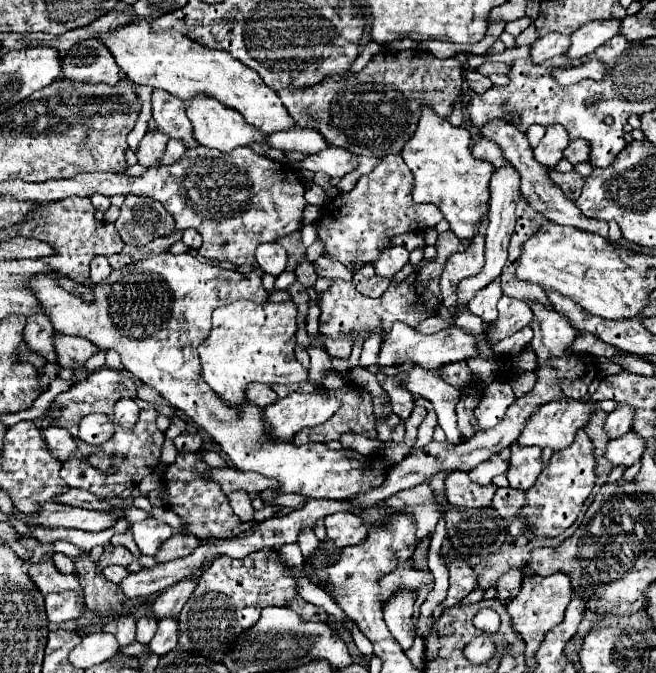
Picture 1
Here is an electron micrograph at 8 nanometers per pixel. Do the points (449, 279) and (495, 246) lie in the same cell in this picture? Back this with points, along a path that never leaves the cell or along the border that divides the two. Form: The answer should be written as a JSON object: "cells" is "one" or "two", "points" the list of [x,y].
{"cells":"two","points":[[454,310],[455,294],[459,282],[466,277],[478,274],[484,266],[485,234],[489,225],[487,216]]}

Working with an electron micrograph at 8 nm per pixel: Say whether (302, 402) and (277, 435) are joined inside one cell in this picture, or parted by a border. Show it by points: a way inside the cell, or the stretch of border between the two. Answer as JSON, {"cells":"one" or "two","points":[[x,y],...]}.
{"cells":"one","points":[[293,417]]}

